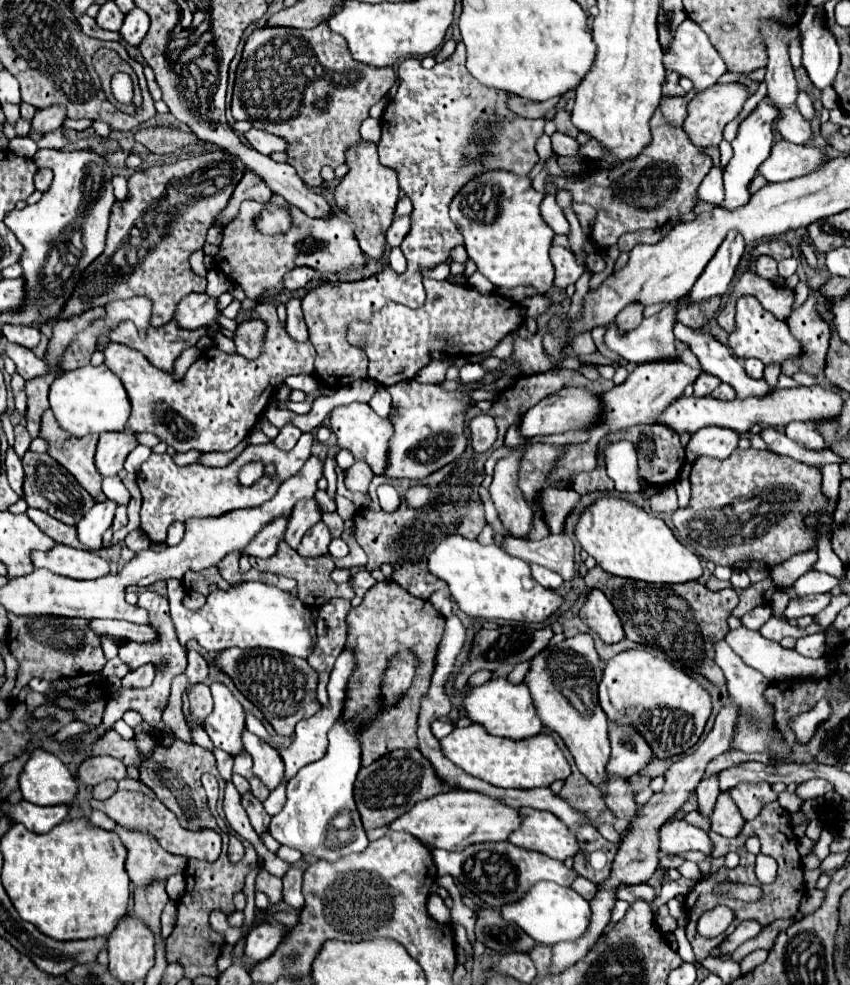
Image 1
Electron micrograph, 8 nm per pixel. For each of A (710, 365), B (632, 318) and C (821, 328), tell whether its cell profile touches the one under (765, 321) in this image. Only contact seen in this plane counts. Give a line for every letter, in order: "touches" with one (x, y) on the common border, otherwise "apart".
A: touches (733, 353)
B: apart
C: touches (796, 339)

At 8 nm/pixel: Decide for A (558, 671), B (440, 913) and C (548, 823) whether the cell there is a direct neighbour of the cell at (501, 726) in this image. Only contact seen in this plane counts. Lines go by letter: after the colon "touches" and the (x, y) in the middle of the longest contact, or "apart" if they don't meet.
A: touches (534, 704)
B: apart
C: apart

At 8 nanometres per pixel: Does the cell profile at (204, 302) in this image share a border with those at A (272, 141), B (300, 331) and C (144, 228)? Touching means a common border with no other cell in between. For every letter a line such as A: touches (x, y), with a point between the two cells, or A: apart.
A: apart
B: apart
C: touches (185, 297)

